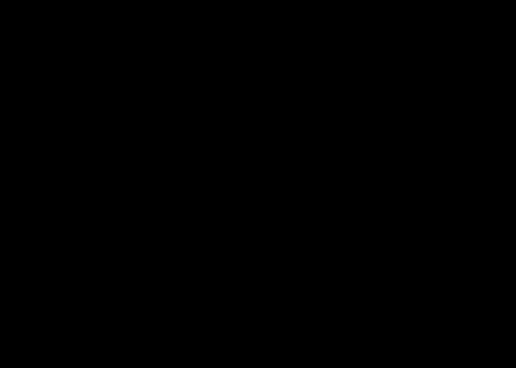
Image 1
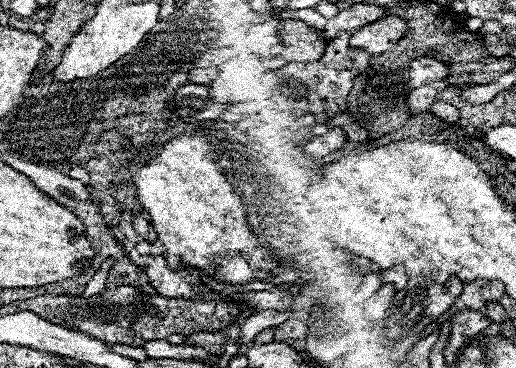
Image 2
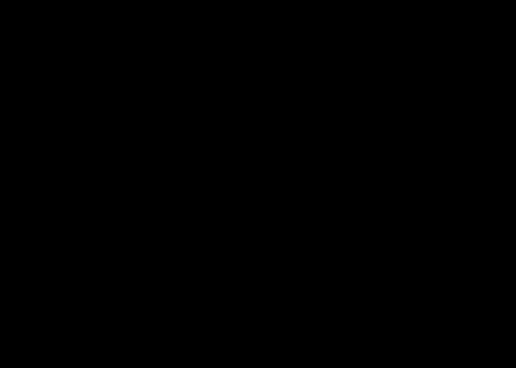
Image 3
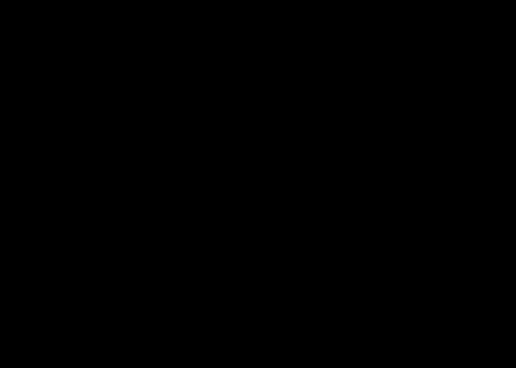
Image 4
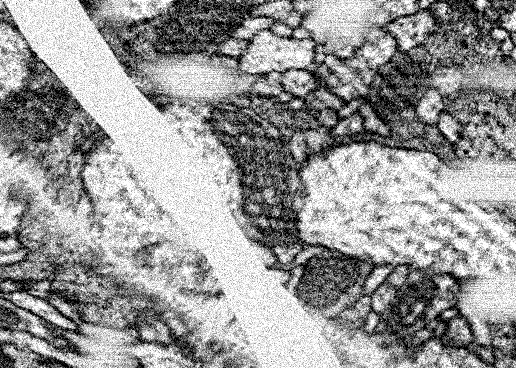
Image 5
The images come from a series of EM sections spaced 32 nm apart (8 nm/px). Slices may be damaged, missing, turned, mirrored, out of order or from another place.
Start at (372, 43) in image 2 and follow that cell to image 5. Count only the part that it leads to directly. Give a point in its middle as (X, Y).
(411, 32)

